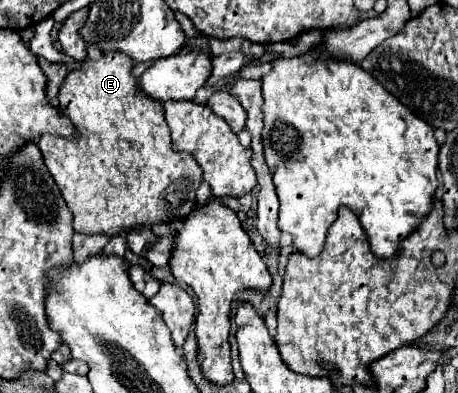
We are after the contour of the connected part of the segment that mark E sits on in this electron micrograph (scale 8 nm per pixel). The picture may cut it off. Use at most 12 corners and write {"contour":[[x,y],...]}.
{"contour":[[120,52],[66,76],[44,134],[78,234],[182,226],[202,170]]}

